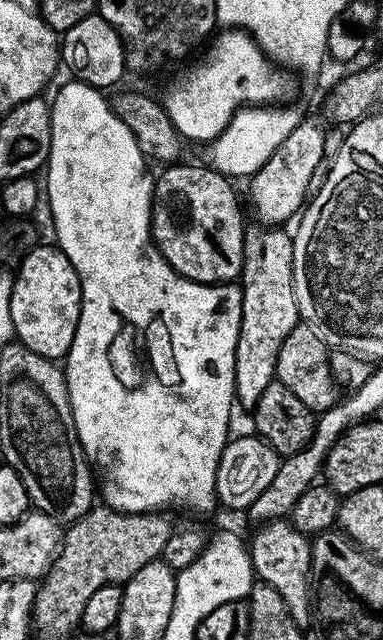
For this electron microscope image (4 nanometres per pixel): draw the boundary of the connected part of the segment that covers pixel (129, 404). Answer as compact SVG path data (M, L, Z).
M70 79L70 82L59 91L55 97L52 97L52 104L50 106L50 118L52 119L52 143L50 144L50 160L45 166L44 174L46 173L46 181L44 177L44 197L48 202L50 201L50 213L54 216L54 233L58 236L56 240L57 248L62 250L72 263L72 267L76 271L76 275L82 281L82 310L80 311L80 319L76 327L76 335L72 339L72 347L66 353L64 358L64 372L66 375L66 386L68 387L68 399L72 407L72 415L76 423L76 431L78 438L82 444L82 449L85 451L87 458L92 462L93 468L96 470L97 476L100 478L100 497L102 497L107 506L112 509L119 509L122 513L156 513L159 511L169 510L169 505L183 505L186 509L191 509L194 513L206 513L210 508L215 507L218 501L217 491L214 489L216 483L217 465L220 463L221 453L224 451L228 438L231 436L230 432L230 412L236 409L236 398L234 395L234 368L236 367L236 343L240 335L240 323L242 322L242 291L237 284L234 283L219 283L216 285L201 285L198 281L188 281L184 277L180 277L178 272L164 260L162 252L155 247L150 235L150 208L154 202L154 182L155 178L150 177L150 173L146 170L148 166L148 159L140 151L140 147L136 143L134 133L123 123L117 115L114 114L111 102L106 101L101 92L95 89L93 85L85 85L83 81L77 79Z

